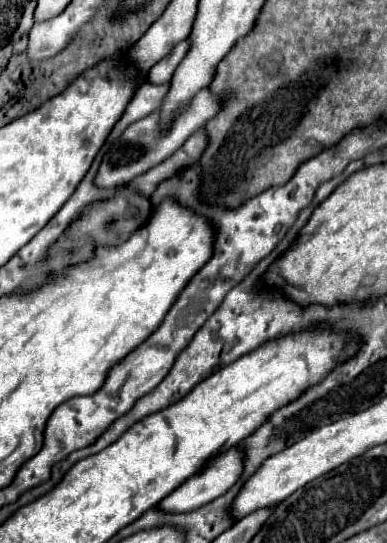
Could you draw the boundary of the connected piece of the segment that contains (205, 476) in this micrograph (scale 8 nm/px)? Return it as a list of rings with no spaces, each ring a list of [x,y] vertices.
[[[230,448],[226,450],[224,454],[218,454],[216,458],[212,458],[204,470],[200,470],[198,474],[190,476],[186,482],[182,482],[174,492],[170,492],[160,504],[158,504],[158,510],[166,510],[170,514],[184,514],[184,512],[190,512],[194,508],[200,508],[202,504],[208,504],[210,500],[222,496],[226,490],[230,490],[230,486],[236,484],[236,480],[240,478],[242,474],[242,460],[244,460],[244,454],[240,448]]]

